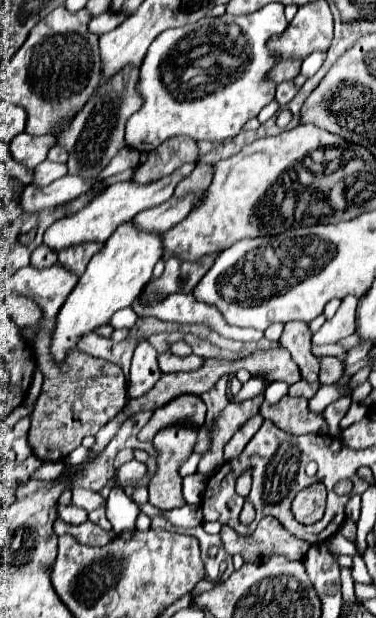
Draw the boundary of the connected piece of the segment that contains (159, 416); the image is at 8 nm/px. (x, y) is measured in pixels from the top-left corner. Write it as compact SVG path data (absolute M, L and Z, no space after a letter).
M196 394L176 396L168 404L154 410L150 422L138 432L138 438L140 440L152 440L156 430L160 430L162 426L168 426L172 422L192 420L192 422L202 426L204 424L204 414L206 414L206 406L204 406L200 396L196 396Z

